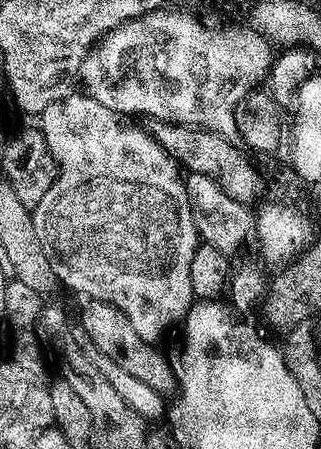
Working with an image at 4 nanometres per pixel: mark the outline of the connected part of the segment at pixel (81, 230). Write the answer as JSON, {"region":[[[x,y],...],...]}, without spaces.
{"region":[[[78,93],[69,99],[62,100],[61,103],[53,103],[42,110],[40,116],[42,122],[42,139],[46,142],[46,147],[50,150],[50,155],[54,158],[54,163],[58,166],[58,176],[54,179],[54,184],[43,193],[38,199],[38,204],[32,207],[34,216],[34,228],[36,237],[40,241],[40,249],[44,257],[48,257],[48,265],[56,273],[59,284],[70,291],[75,291],[78,295],[87,295],[85,298],[90,301],[100,303],[111,303],[132,325],[132,329],[146,343],[154,343],[169,329],[170,326],[181,324],[186,314],[190,311],[190,304],[195,302],[192,293],[192,281],[188,277],[188,265],[192,265],[192,253],[200,245],[198,231],[194,227],[194,218],[190,212],[190,203],[186,199],[186,185],[183,176],[178,176],[180,172],[179,164],[174,156],[167,153],[161,145],[156,142],[153,134],[141,131],[137,127],[137,122],[127,121],[123,116],[117,115],[105,105],[100,105],[99,101]]]}

